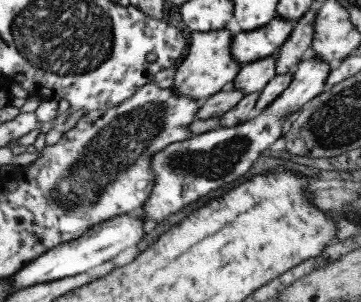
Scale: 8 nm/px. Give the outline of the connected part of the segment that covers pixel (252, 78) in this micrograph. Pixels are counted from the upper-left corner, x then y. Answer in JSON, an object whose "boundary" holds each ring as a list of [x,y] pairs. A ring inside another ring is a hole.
{"boundary":[[[275,52],[267,58],[242,65],[235,81],[231,83],[231,88],[242,90],[245,95],[252,92],[261,92],[265,89],[269,80],[276,76],[278,53]]]}

